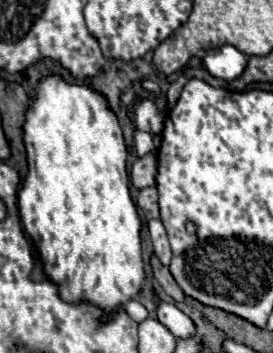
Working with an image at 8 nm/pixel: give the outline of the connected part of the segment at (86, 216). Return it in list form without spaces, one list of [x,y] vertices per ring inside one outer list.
[[[50,74],[50,76],[42,76],[34,96],[32,96],[32,104],[26,112],[26,120],[24,120],[24,144],[26,144],[26,154],[28,154],[28,176],[22,184],[22,190],[18,192],[18,210],[20,210],[20,218],[24,224],[24,230],[30,234],[32,242],[36,244],[40,258],[44,262],[44,270],[46,274],[54,280],[54,284],[60,288],[60,296],[66,302],[78,302],[78,300],[88,300],[96,306],[100,306],[106,312],[116,312],[122,308],[124,302],[136,298],[136,294],[140,292],[140,286],[146,278],[144,262],[142,262],[142,248],[140,248],[140,220],[136,214],[136,206],[130,198],[130,190],[128,190],[128,174],[126,174],[126,144],[124,144],[124,136],[122,136],[122,128],[120,122],[116,118],[116,112],[110,108],[108,98],[96,90],[92,90],[88,84],[68,84],[60,74]]]

